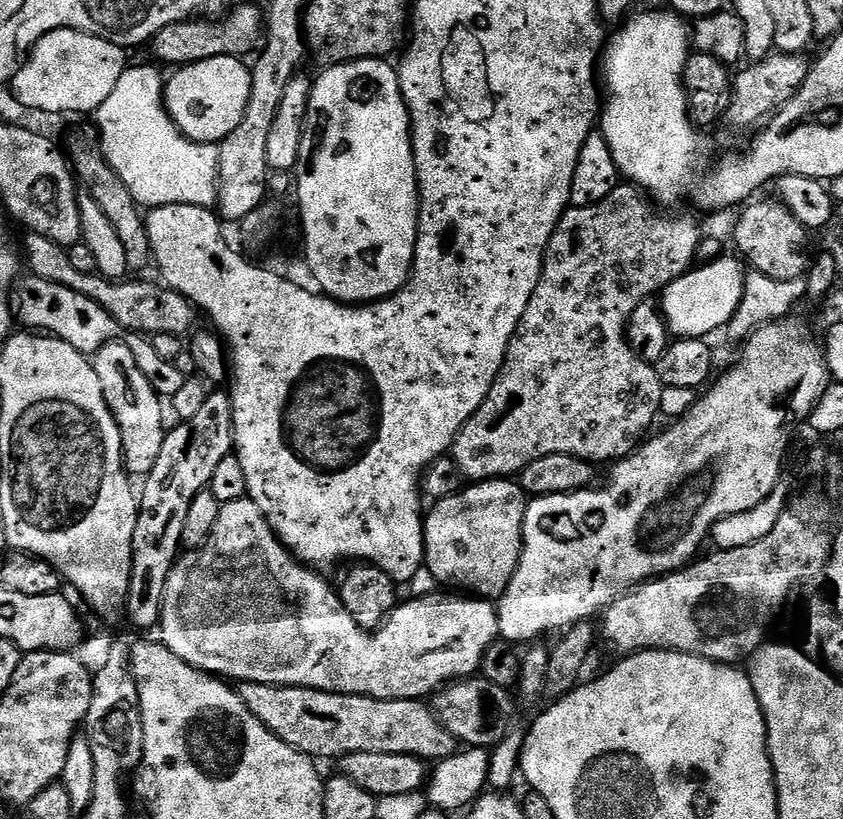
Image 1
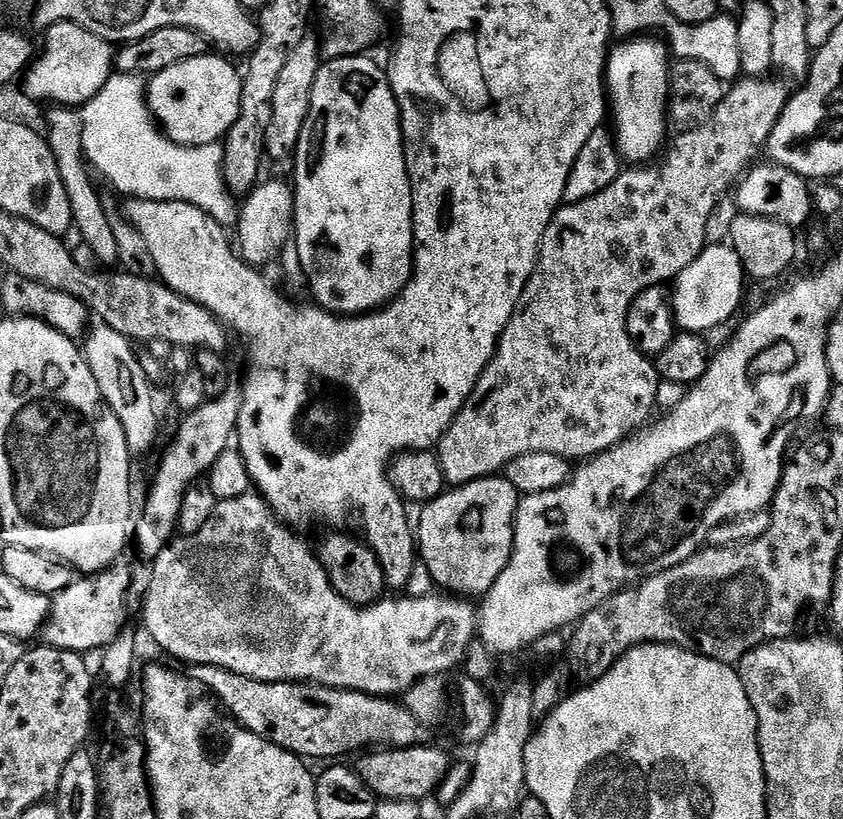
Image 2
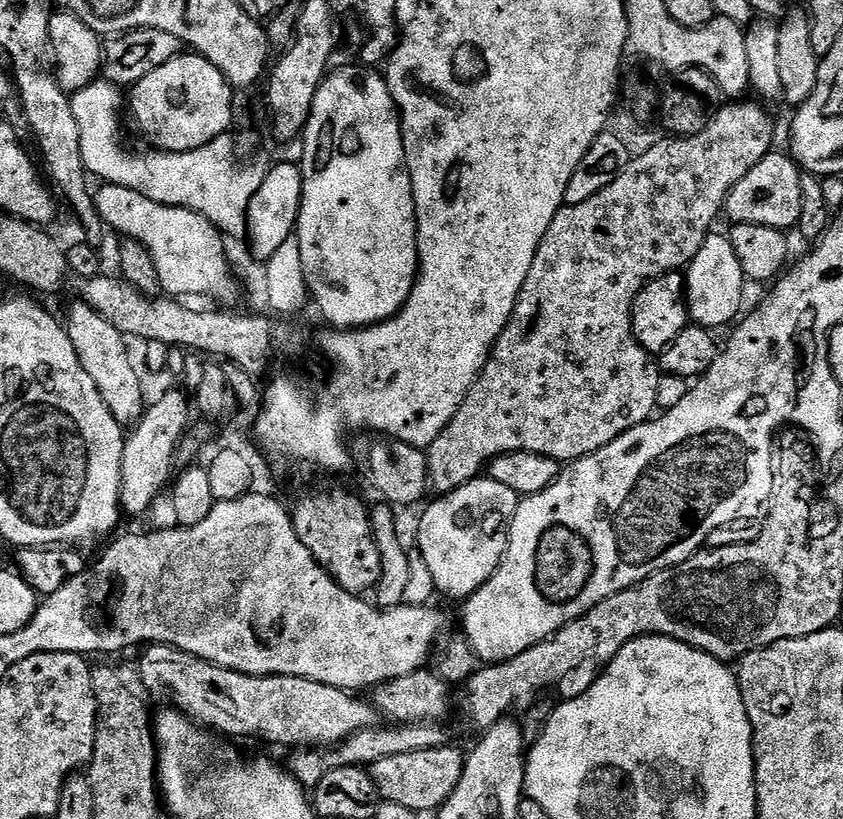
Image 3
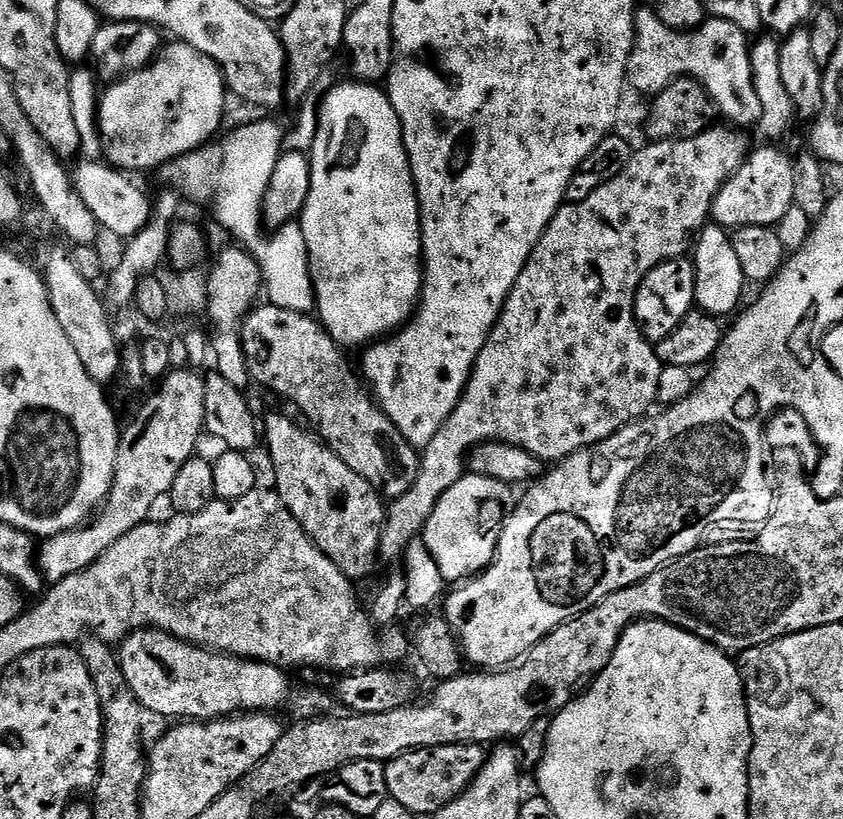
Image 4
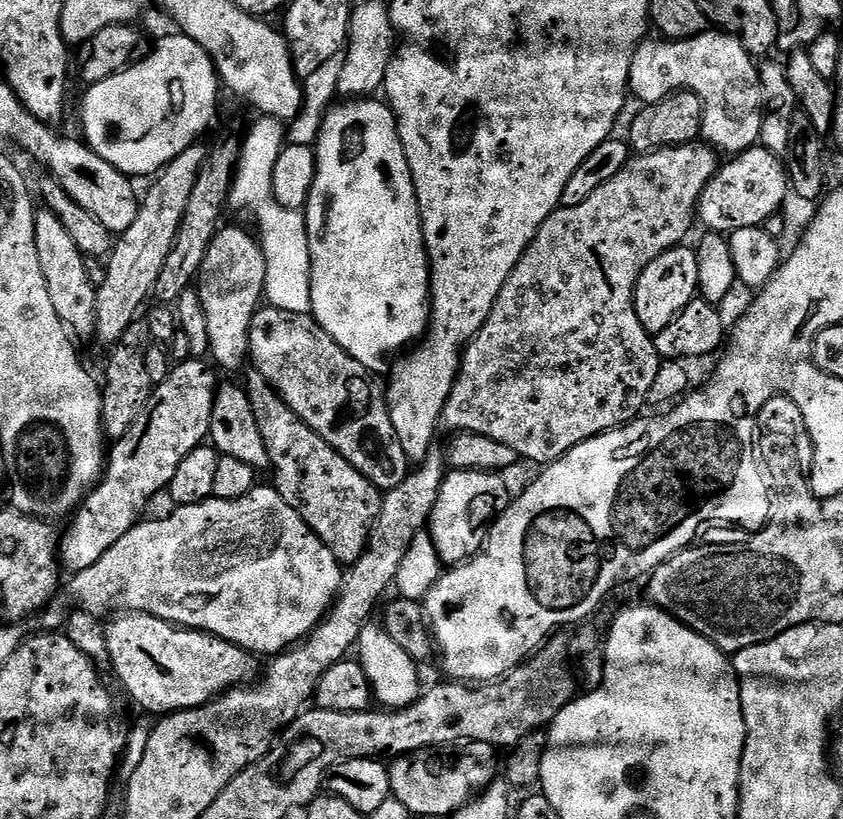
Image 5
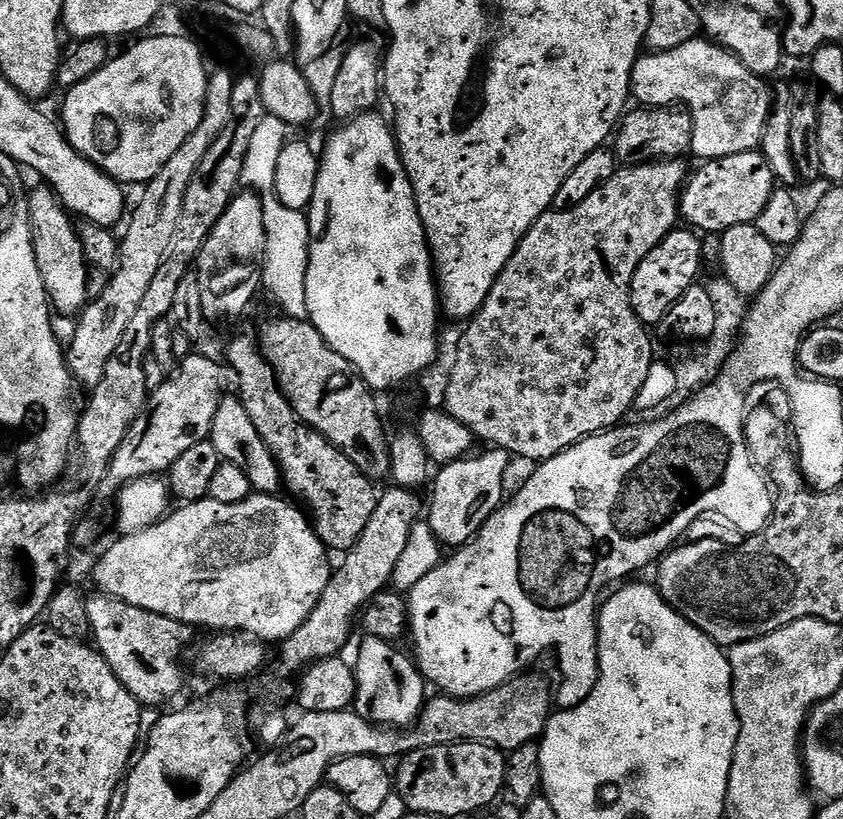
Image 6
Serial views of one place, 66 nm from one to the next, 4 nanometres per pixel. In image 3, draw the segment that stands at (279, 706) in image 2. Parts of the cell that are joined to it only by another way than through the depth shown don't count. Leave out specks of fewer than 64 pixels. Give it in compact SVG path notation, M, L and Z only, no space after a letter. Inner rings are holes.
M149 643L141 652L144 653L140 656L138 671L149 693L156 697L165 692L170 699L176 700L172 702L179 711L225 737L261 736L272 744L285 744L288 750L304 750L309 746L324 750L340 744L358 730L375 728L378 724L375 707L367 699L359 700L356 697L359 695L342 688L326 686L322 682L314 682L301 676L251 676L245 672L235 672L229 668L220 668L217 664L206 662L169 644Z

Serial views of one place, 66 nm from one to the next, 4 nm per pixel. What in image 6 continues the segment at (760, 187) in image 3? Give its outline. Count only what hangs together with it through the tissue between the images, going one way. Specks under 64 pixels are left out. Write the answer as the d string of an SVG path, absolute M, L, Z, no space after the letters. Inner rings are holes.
M759 150L754 152L743 152L742 154L730 154L726 158L721 160L709 160L707 162L701 163L699 165L701 168L691 173L689 175L685 185L684 191L680 193L680 215L686 221L689 220L691 227L695 229L697 233L705 234L704 232L716 232L715 234L723 234L726 230L730 230L734 226L742 226L743 224L756 224L760 219L763 211L766 210L767 204L771 200L771 196L774 191L778 188L778 181L775 174L770 170L770 162L766 162L766 158L759 152Z

